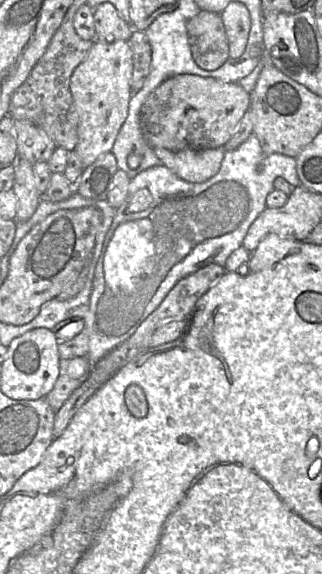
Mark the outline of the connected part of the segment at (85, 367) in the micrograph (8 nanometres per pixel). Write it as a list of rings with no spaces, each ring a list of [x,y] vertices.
[[[60,358],[59,376],[53,389],[46,395],[46,400],[54,411],[58,411],[72,392],[88,378],[92,364],[88,358]]]

